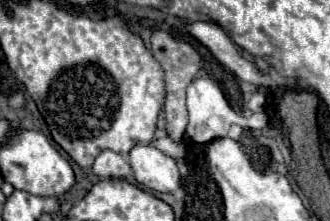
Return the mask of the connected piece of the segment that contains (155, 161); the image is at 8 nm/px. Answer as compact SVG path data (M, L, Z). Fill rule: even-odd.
M135 144L129 152L135 180L153 192L175 192L181 186L177 164L153 144Z

